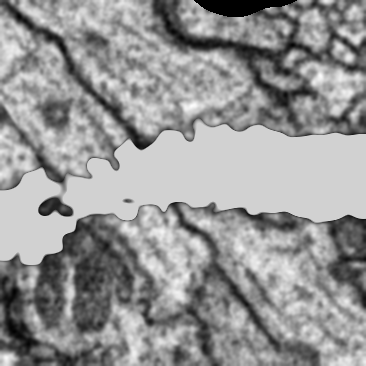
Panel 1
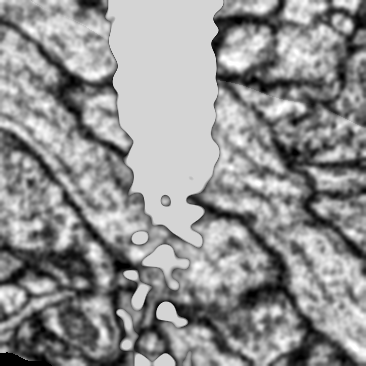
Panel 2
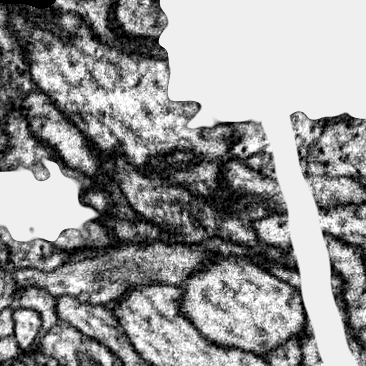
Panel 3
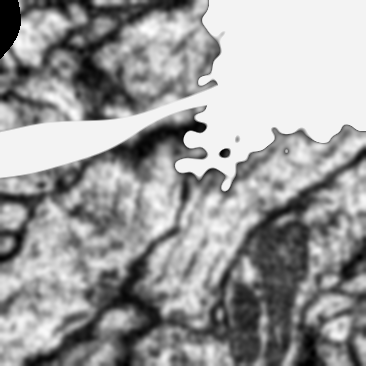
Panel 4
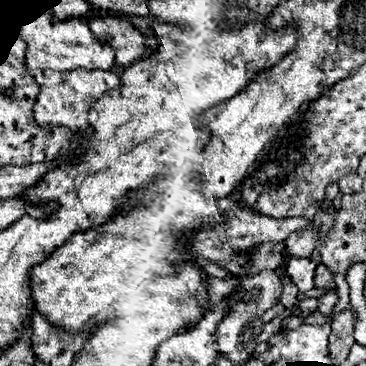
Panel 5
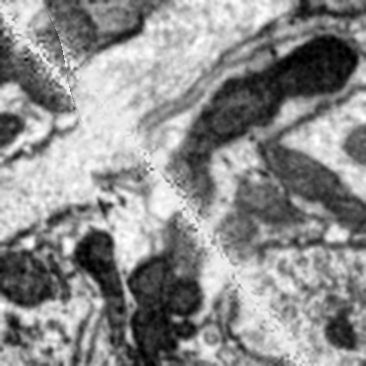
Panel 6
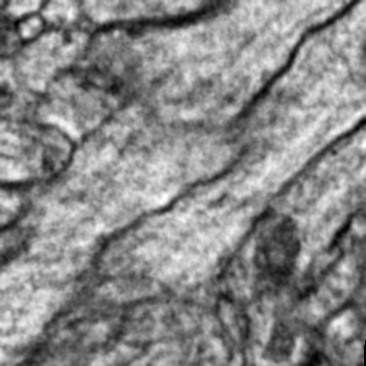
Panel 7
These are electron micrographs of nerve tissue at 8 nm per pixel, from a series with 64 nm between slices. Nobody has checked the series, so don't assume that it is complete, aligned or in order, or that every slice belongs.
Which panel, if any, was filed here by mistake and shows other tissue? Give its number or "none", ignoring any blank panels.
6

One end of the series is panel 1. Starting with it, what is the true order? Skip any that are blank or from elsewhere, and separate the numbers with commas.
1, 4, 7, 2, 5, 3

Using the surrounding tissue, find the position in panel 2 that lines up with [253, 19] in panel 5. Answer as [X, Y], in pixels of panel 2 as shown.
[61, 59]

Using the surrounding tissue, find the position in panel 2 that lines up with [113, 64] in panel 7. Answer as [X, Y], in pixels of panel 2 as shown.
[255, 56]

